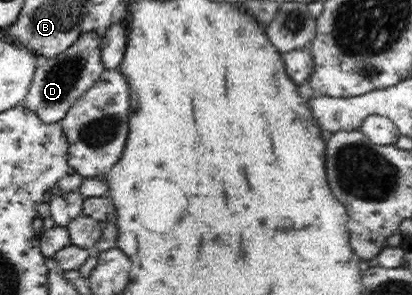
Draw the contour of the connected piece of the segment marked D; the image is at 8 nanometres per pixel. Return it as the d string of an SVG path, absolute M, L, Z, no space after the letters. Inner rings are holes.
M97 30L81 32L77 42L73 42L65 52L53 58L39 57L23 105L28 110L34 110L47 124L63 120L72 104L87 92L100 79L101 73L107 69L102 61L103 39L104 34Z

